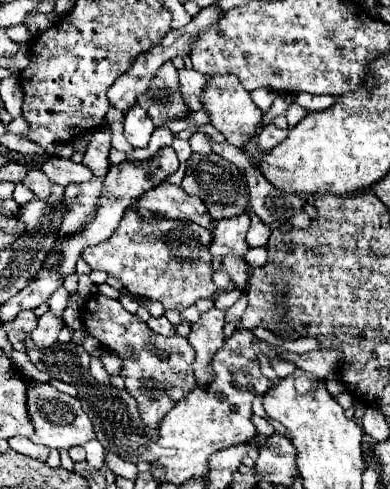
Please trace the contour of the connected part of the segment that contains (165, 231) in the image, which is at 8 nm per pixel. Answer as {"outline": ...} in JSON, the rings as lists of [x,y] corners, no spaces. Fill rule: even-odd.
{"outline":[[[130,206],[116,232],[106,242],[84,248],[82,258],[92,266],[92,270],[104,270],[108,276],[118,278],[130,294],[158,300],[166,310],[178,310],[188,308],[198,298],[208,298],[218,290],[212,282],[214,268],[210,262],[174,260],[188,258],[186,252],[208,252],[210,242],[212,232],[194,222],[166,218],[152,218],[150,222],[144,222],[136,208]]]}

